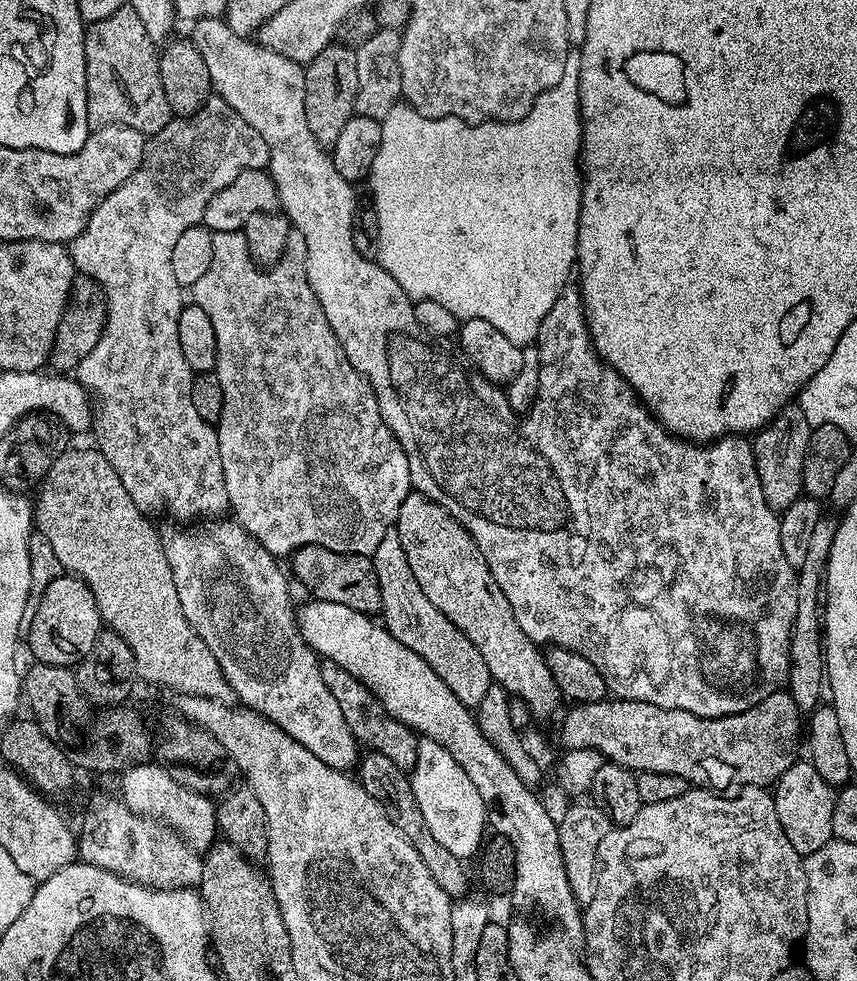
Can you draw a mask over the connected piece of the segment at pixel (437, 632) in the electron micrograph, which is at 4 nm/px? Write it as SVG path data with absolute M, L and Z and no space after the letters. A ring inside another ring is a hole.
M394 530L388 532L371 561L382 594L384 627L398 638L398 642L402 642L402 646L414 650L414 654L423 658L467 708L475 710L482 698L486 698L486 690L494 687L490 670L482 654L478 654L474 642L470 642L470 638L466 638L466 634L462 634L462 630L458 630L458 626L454 626L454 622L450 622L450 618L446 618L446 614L442 614L442 610L426 598L426 594L422 594L422 586L418 586L410 570L400 535Z

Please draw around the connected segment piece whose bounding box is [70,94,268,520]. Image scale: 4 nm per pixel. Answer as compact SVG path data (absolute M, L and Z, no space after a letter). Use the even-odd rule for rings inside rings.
M209 95L208 101L192 116L176 116L169 120L166 126L162 126L162 130L151 133L150 139L144 145L144 157L138 170L134 170L134 174L130 174L130 178L126 178L126 182L122 182L122 186L118 186L118 190L114 190L97 204L93 212L88 215L88 221L83 230L70 242L72 261L77 273L81 276L89 276L94 282L98 282L98 286L104 292L104 329L98 338L98 346L94 346L90 355L82 358L82 362L76 367L74 379L87 390L94 401L94 432L100 435L99 451L104 453L110 466L114 466L118 478L122 478L122 486L126 486L130 498L134 498L136 505L145 514L153 514L152 512L158 511L159 508L165 508L176 520L192 520L195 516L220 518L229 511L216 430L194 408L194 398L192 397L194 373L182 354L181 344L178 343L178 318L182 307L182 299L180 300L182 285L178 282L178 278L174 278L174 269L170 267L170 258L174 254L174 245L178 243L178 237L181 236L182 230L190 230L194 225L203 221L206 206L210 202L210 198L214 198L214 194L218 194L218 190L230 186L234 182L234 178L238 178L238 174L242 174L246 170L267 169L267 167L268 147L262 134L258 130L254 130L254 126L250 126L250 122L246 122L246 118L242 118L242 114L238 114L238 110L234 110L234 106L227 104L221 96Z

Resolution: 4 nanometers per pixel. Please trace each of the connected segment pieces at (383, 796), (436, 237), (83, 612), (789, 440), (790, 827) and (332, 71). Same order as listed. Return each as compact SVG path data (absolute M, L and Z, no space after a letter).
M368 750L359 757L358 779L360 785L366 790L366 794L373 796L386 810L390 822L394 822L394 826L398 826L398 830L402 830L406 842L410 842L410 846L414 846L414 850L418 850L418 858L422 858L422 862L426 862L426 870L430 870L434 882L438 882L438 886L442 886L442 890L446 890L448 896L463 897L467 893L464 891L468 888L468 876L464 873L465 865L454 854L450 854L450 850L446 850L446 846L440 845L435 840L434 834L430 834L430 826L426 826L426 818L422 818L422 814L418 810L418 798L414 798L409 773L403 768L394 766L394 762L390 762L390 758Z
M569 55L562 78L558 78L558 86L550 86L530 106L530 110L522 118L511 120L509 124L499 124L496 120L467 124L453 116L446 118L426 118L418 114L408 103L398 102L380 121L382 130L382 146L378 146L378 155L374 157L374 166L368 175L367 187L372 187L371 207L376 213L378 222L378 254L376 260L402 286L412 301L429 300L446 306L457 321L463 322L482 318L494 326L494 330L502 330L510 342L528 346L540 333L542 320L550 314L550 306L558 298L558 294L569 283L568 275L573 275L576 262L576 243L578 242L578 218L580 217L580 190L582 172L580 162L580 135L584 133L584 125L580 122L580 58Z
M61 574L50 582L50 586L46 586L38 602L38 610L34 614L34 622L28 631L26 643L34 659L50 664L53 669L72 668L90 654L91 647L101 631L100 611L92 591L77 576Z
M785 406L769 424L755 433L752 440L754 462L758 470L758 482L762 482L762 498L770 507L783 510L800 499L804 491L802 466L806 462L806 450L813 425L806 422L799 406Z
M797 759L795 764L786 769L774 782L774 799L778 822L790 838L790 846L800 853L801 857L809 856L814 850L822 850L828 841L833 839L830 817L834 814L834 802L837 789L814 770L814 766L807 759Z
M339 42L328 45L322 54L309 60L304 68L304 89L306 90L306 122L310 125L310 134L325 150L331 149L342 134L342 126L356 111L358 94L358 62L353 49Z

